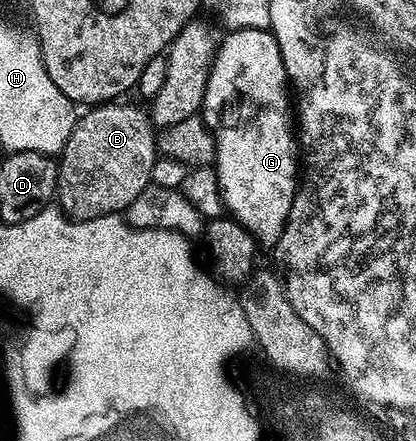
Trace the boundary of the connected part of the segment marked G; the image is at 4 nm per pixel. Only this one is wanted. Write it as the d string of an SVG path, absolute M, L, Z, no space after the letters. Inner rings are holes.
M237 28L226 34L229 35L222 42L220 39L213 55L199 114L205 119L205 126L212 132L216 144L214 163L224 207L262 247L276 247L299 189L299 142L295 137L291 87L285 76L279 44L268 29Z

